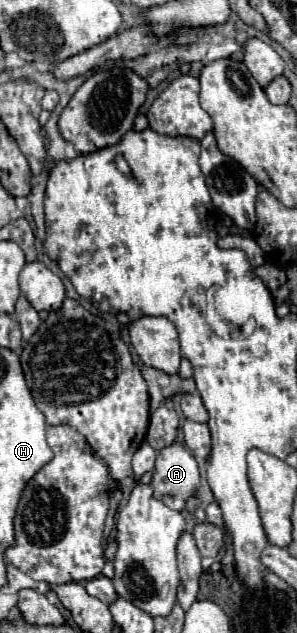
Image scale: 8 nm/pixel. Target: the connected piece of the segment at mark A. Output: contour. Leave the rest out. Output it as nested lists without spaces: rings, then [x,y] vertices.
[[[178,442],[158,450],[150,482],[156,500],[164,502],[172,510],[182,510],[186,500],[196,492],[198,484],[198,464],[190,450]]]

